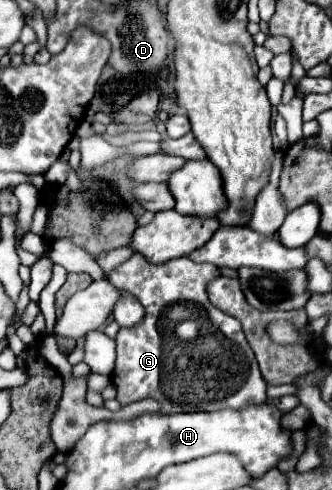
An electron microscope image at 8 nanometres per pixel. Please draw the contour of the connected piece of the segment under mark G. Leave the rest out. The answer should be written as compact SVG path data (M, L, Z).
M138 253L106 275L114 287L136 295L146 311L142 323L134 327L122 327L114 339L118 357L110 379L118 391L116 399L122 405L152 397L162 405L162 413L186 413L242 409L246 405L262 405L266 401L266 381L260 375L256 357L244 337L242 325L238 319L218 311L208 301L206 283L218 275L218 269L210 263L194 263L188 257L178 257L162 265L154 265Z

